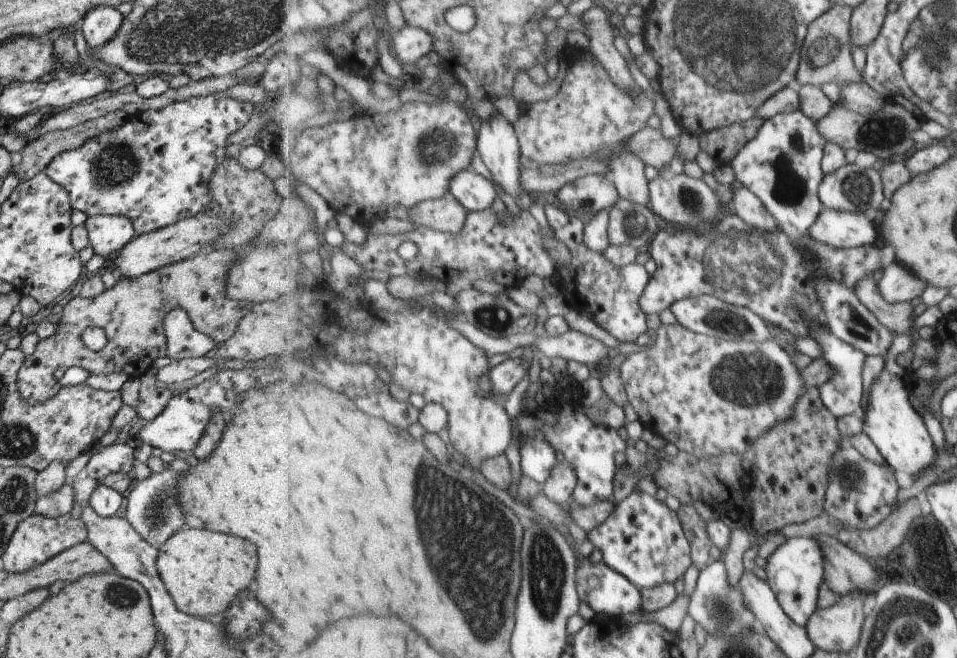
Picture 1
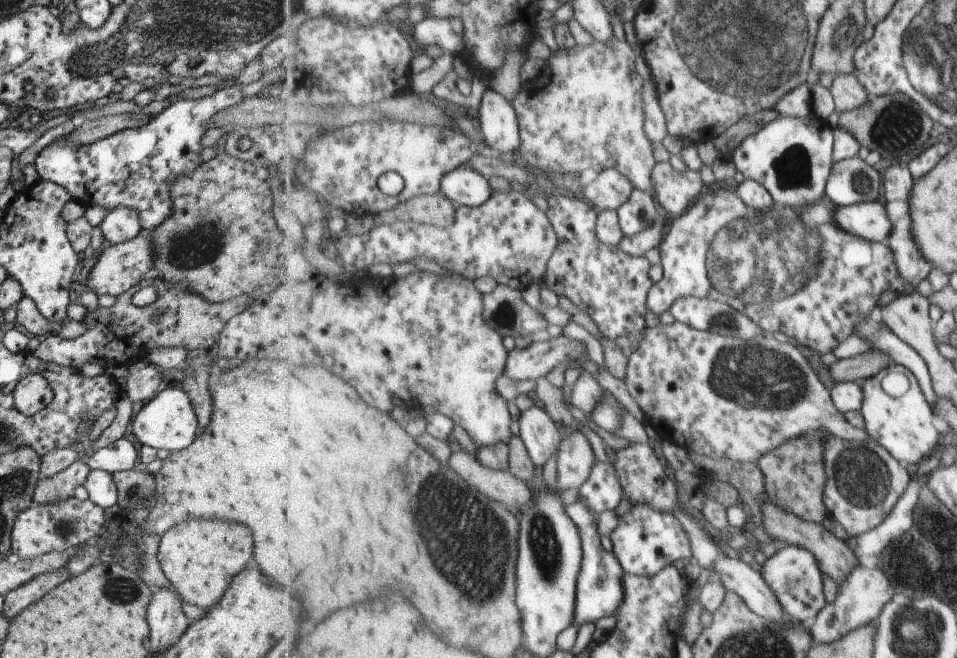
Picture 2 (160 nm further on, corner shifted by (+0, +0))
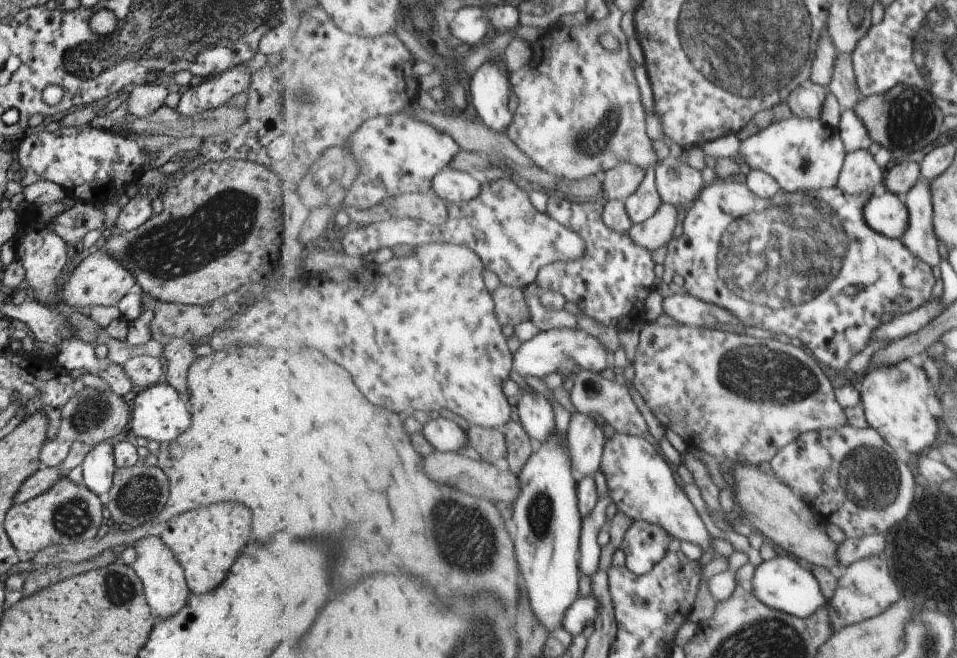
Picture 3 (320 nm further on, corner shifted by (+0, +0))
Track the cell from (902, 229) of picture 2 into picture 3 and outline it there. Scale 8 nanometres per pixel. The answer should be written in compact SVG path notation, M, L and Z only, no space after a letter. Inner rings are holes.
M918 182L907 194L910 228L901 239L919 258L931 266L941 264L939 239L934 225L934 196L932 183Z

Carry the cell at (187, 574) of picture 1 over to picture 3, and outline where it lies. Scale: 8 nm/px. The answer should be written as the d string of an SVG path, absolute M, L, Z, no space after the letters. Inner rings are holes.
M235 502L203 505L166 520L159 538L171 549L183 569L191 593L203 594L213 590L233 564L239 550L249 540L249 510Z

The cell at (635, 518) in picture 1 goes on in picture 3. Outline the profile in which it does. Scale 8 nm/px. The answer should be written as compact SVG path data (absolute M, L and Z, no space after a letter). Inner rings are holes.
M634 521L626 534L621 550L625 552L625 565L629 570L638 575L646 575L666 557L670 550L676 549L676 544L677 541L662 526L645 521Z

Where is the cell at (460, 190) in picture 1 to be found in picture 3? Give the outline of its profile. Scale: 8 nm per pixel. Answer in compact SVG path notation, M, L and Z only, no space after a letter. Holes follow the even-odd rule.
M449 166L437 173L432 189L447 205L477 198L482 191L482 178Z

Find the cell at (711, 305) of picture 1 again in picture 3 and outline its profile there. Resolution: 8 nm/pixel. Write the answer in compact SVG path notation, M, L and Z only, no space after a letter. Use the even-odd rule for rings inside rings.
M674 294L663 298L663 310L683 325L713 326L715 324L716 327L719 324L730 324L733 332L739 334L743 334L741 330L745 327L730 310L690 294Z

